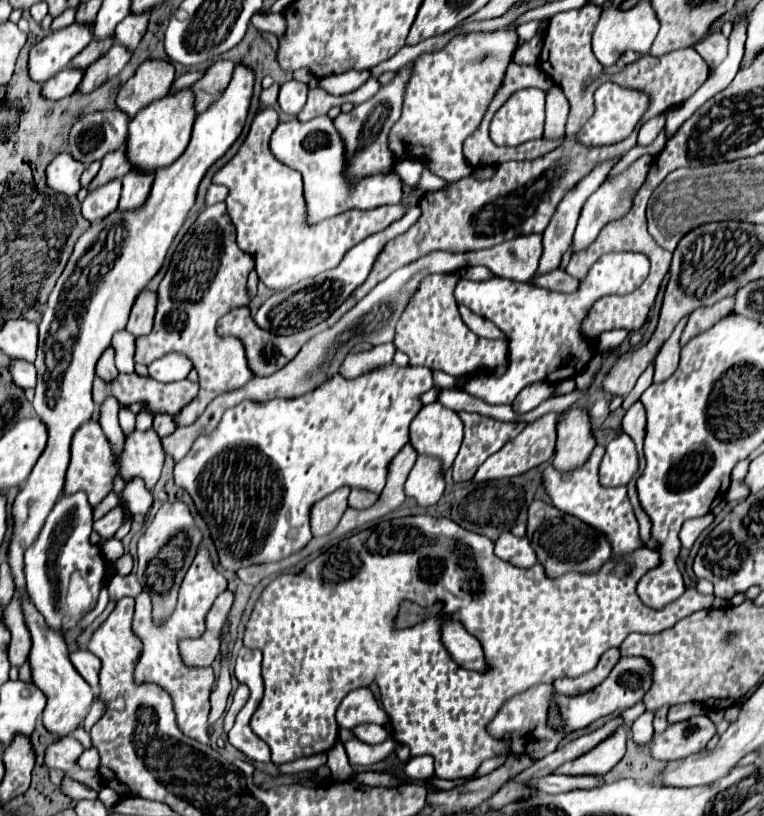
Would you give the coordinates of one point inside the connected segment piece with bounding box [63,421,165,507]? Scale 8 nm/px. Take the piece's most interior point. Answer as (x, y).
(93, 468)

